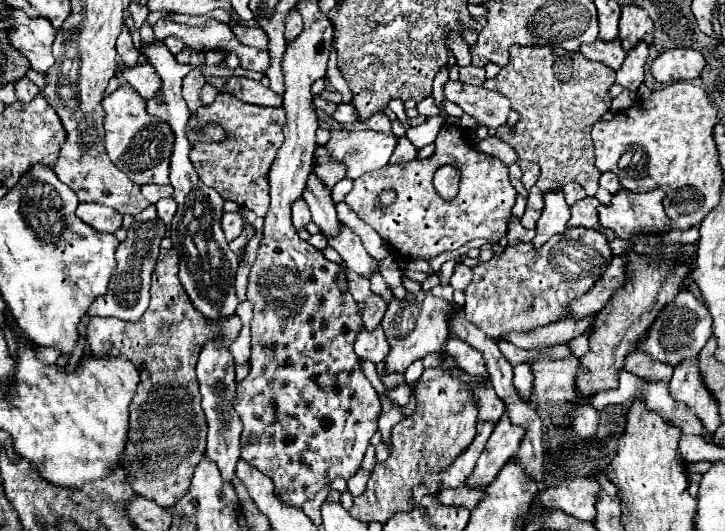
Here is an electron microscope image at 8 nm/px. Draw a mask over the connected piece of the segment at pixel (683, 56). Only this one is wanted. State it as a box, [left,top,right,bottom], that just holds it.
[651,49,707,83]

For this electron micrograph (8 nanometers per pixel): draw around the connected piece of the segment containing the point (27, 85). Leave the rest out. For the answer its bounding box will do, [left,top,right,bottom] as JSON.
[15,77,39,101]

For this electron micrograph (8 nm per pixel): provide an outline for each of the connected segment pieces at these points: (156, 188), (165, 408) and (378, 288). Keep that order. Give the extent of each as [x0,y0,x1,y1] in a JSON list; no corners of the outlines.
[[141,185,173,203],[85,249,241,507],[371,271,393,301]]

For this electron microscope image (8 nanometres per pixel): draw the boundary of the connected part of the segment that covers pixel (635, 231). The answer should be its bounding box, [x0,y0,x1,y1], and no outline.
[599,189,671,239]

